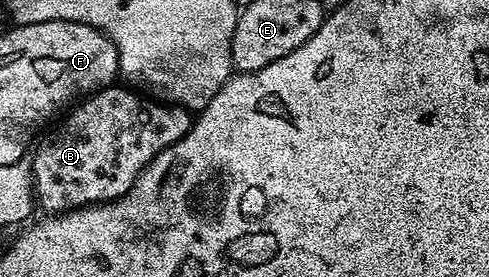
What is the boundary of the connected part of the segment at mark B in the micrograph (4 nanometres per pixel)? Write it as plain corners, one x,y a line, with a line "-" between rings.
128,87
116,88
101,89
83,98
67,114
69,117
65,116
57,129
35,146
30,157
32,192
35,204
41,205
45,214
117,201
134,187
141,171
162,150
190,131
194,117
189,110

